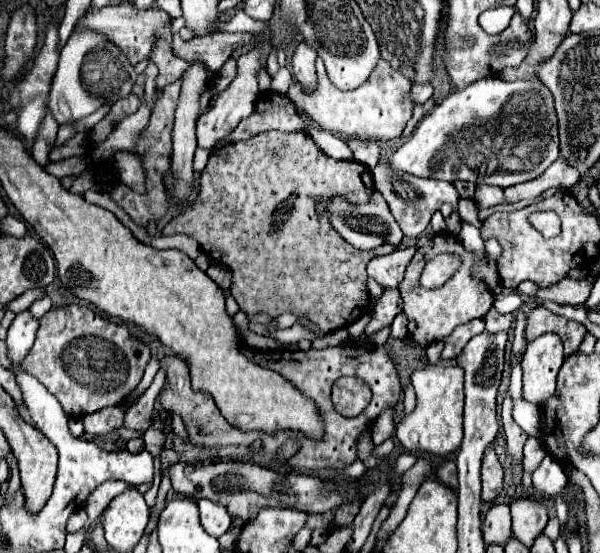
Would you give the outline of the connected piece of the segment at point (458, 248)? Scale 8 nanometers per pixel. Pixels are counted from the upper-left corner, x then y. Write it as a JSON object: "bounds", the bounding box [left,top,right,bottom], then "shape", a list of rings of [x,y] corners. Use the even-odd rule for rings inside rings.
{"bounds":[399,233,495,347],"shape":[[[439,233],[439,235],[435,235],[433,241],[431,241],[429,251],[425,251],[425,247],[417,247],[415,257],[407,265],[405,279],[399,285],[399,291],[401,291],[401,297],[403,297],[403,313],[409,319],[409,337],[415,343],[419,343],[421,347],[427,347],[433,341],[445,339],[457,325],[469,323],[471,319],[483,319],[489,313],[489,309],[493,307],[495,295],[493,295],[493,291],[481,279],[477,279],[475,275],[471,275],[471,267],[477,265],[479,261],[481,261],[481,257],[475,255],[475,253],[469,253],[463,247],[463,243],[459,241],[459,237],[451,235],[451,233]],[[439,253],[455,253],[455,255],[459,255],[463,259],[463,265],[459,267],[459,271],[443,287],[425,289],[419,283],[421,271],[427,265],[427,261],[433,255],[439,255]]]}

